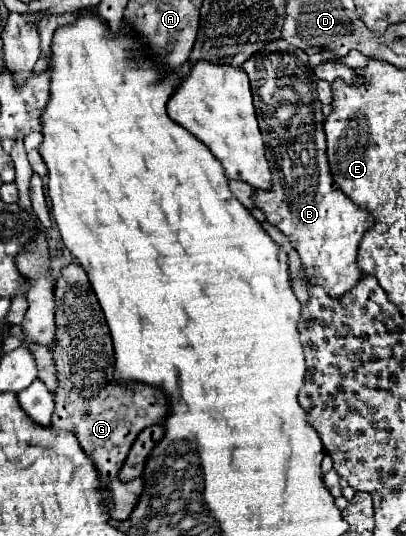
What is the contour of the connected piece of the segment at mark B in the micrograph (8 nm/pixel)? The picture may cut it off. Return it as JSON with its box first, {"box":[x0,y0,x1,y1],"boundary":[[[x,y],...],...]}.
{"box":[242,38,374,298],"boundary":[[[282,38],[252,54],[242,68],[252,84],[258,124],[272,172],[272,188],[254,190],[252,202],[266,214],[272,226],[290,238],[292,248],[302,258],[310,286],[320,286],[330,298],[340,298],[362,278],[360,270],[356,270],[356,254],[362,236],[374,222],[366,210],[360,210],[348,196],[340,194],[328,174],[322,130],[324,114],[316,98],[318,78],[312,74],[308,56],[288,46]]]}

